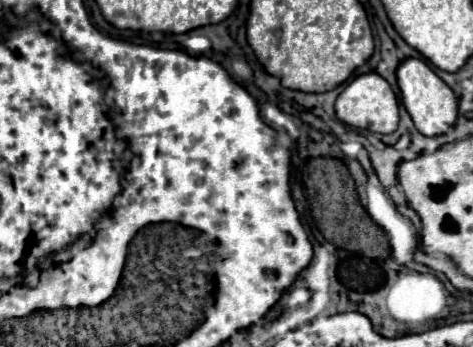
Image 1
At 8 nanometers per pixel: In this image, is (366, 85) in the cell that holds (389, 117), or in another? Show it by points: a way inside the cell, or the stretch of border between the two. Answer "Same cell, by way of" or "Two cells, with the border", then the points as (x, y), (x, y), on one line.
Same cell, by way of (381, 100), (370, 95)

